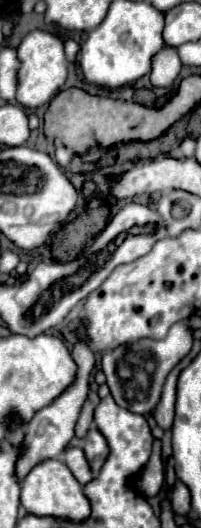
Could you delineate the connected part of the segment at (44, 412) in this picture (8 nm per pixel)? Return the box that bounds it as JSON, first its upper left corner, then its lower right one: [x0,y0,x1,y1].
[16,340,94,482]

